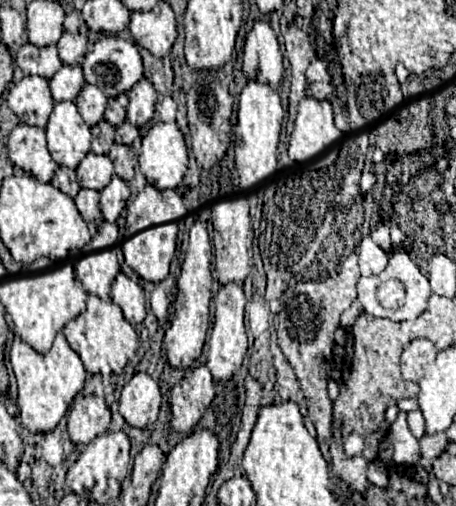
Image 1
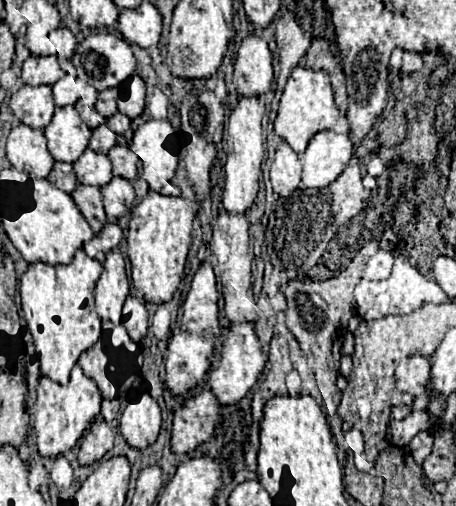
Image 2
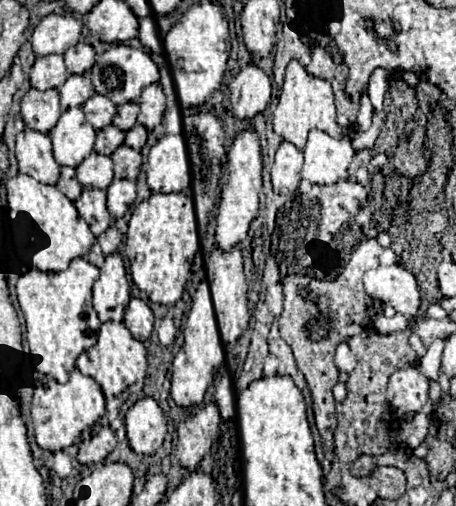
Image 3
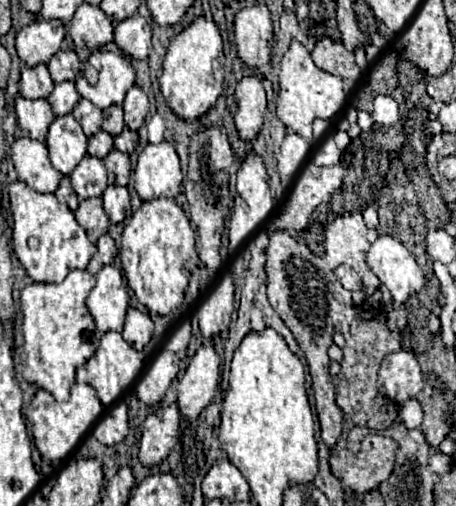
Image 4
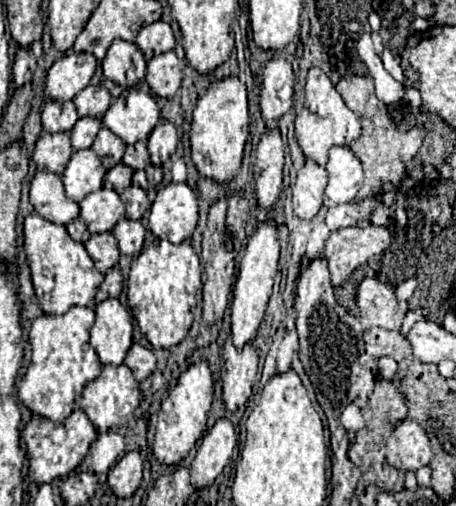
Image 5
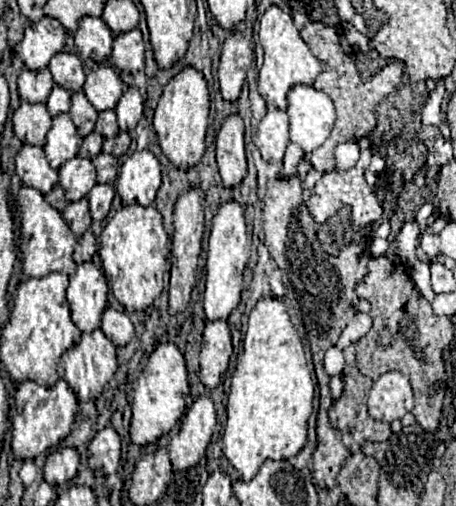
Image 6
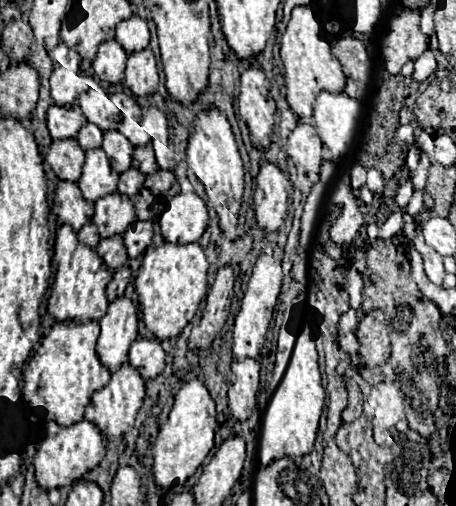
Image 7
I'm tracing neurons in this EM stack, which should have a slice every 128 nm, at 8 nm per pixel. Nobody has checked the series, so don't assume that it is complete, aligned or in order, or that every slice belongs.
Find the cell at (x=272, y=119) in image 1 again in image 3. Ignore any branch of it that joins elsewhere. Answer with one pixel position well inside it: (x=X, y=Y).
(x=239, y=203)

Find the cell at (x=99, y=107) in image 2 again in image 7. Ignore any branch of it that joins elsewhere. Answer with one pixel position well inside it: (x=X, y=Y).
(x=144, y=159)

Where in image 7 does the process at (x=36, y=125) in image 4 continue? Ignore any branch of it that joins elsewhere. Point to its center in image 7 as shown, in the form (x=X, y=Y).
(x=65, y=157)

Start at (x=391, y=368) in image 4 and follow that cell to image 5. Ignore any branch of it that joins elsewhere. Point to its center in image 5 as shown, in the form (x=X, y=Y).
(x=409, y=449)

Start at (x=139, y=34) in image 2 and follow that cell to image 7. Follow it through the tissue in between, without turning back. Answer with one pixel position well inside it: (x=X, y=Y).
(x=141, y=74)

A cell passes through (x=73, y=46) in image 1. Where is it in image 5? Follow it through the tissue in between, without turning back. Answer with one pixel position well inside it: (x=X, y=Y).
(x=93, y=101)

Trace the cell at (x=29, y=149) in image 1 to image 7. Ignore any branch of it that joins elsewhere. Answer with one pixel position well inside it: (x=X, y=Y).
(x=72, y=210)

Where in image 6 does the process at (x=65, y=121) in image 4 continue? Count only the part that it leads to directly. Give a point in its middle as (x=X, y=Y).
(x=63, y=142)

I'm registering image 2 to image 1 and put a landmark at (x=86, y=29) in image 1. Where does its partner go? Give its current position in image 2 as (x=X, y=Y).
(x=75, y=15)

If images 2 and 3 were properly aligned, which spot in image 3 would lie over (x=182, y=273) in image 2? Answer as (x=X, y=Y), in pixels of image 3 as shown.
(x=188, y=266)

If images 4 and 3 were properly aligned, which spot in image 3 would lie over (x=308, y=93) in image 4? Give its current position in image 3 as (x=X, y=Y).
(x=304, y=98)

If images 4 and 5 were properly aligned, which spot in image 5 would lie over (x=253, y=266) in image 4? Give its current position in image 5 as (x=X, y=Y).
(x=281, y=328)

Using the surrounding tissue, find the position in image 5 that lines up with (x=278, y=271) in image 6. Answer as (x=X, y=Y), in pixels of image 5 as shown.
(x=300, y=324)

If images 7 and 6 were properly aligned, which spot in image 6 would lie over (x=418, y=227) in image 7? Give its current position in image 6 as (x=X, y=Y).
(x=431, y=228)

